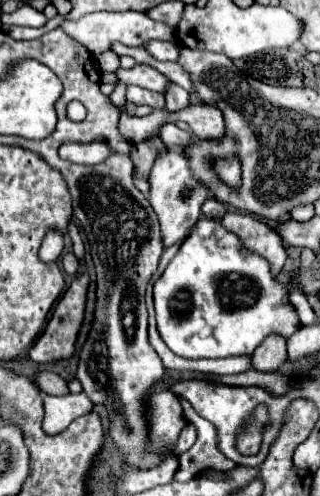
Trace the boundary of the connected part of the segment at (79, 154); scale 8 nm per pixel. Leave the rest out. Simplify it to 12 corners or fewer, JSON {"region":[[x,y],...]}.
{"region":[[62,143],[58,155],[78,165],[98,165],[104,143]]}

